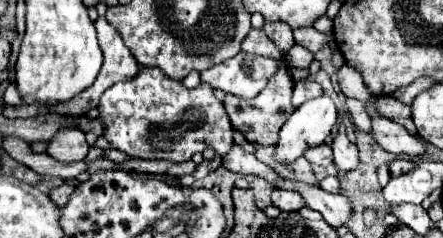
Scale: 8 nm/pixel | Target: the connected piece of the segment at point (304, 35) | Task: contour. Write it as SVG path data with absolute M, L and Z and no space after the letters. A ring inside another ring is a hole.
M308 26L308 28L296 28L294 30L294 42L304 46L306 50L310 50L312 54L322 50L324 46L330 46L330 40L334 40L332 34L322 34L316 28L312 28L312 26Z

